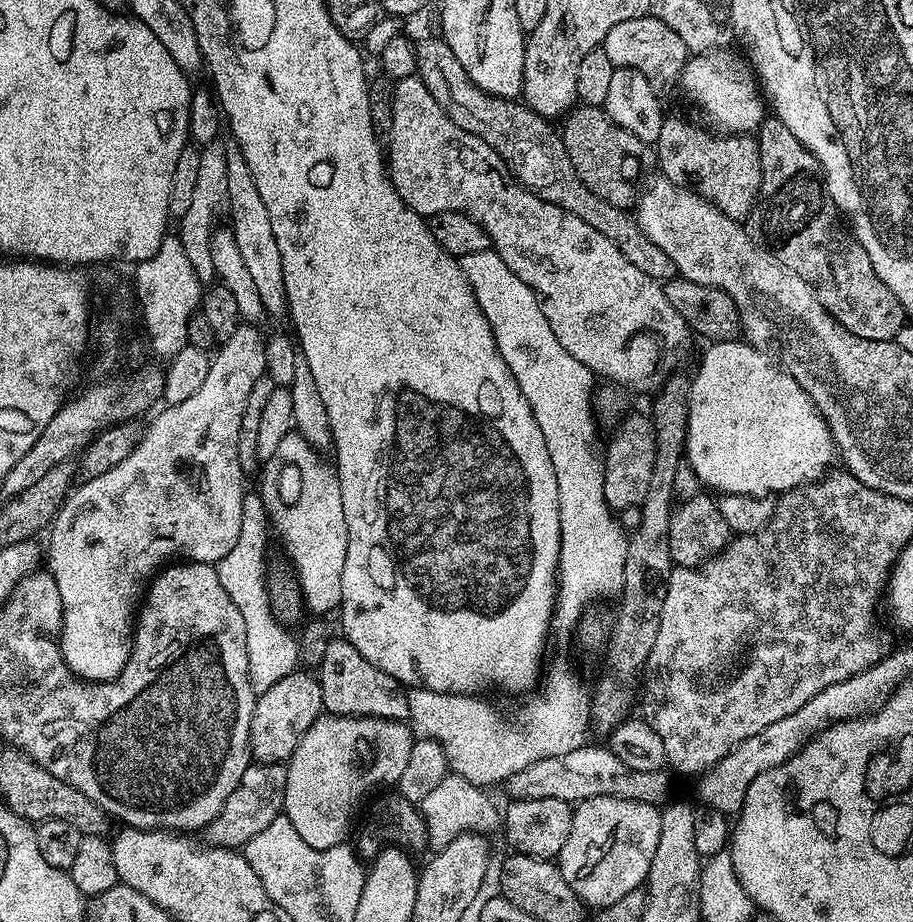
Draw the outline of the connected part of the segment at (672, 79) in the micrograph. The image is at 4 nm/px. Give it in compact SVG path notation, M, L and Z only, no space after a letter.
M643 16L642 18L630 18L626 22L618 22L610 34L606 34L602 45L606 58L615 68L633 68L638 70L638 74L643 74L646 82L656 93L665 94L673 87L677 87L680 72L684 68L685 62L690 58L687 46L662 22L653 16Z

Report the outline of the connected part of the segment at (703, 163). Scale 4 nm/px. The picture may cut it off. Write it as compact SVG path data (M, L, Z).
M665 115L662 134L658 134L654 145L659 175L681 186L689 184L692 191L709 200L722 214L743 221L751 217L756 197L760 195L759 143L748 134L717 134L701 124Z

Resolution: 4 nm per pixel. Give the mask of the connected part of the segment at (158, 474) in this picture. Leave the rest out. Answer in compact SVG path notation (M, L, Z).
M241 322L238 330L219 345L220 349L215 349L202 387L186 398L186 402L161 407L143 429L138 446L134 446L114 470L83 481L52 521L47 533L46 568L54 582L58 582L58 594L62 594L62 658L76 676L93 682L110 682L122 674L128 655L132 653L130 637L134 632L138 602L145 599L150 581L165 565L169 562L215 562L226 558L234 542L238 542L242 530L242 498L246 491L246 472L238 458L238 438L246 398L250 398L254 382L266 372L266 340L263 335L260 337L260 330Z

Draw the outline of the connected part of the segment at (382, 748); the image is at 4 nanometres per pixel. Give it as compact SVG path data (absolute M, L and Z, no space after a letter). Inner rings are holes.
M322 714L306 730L302 742L294 754L286 761L288 781L284 795L283 815L288 817L289 824L298 830L298 838L314 850L330 850L345 843L349 838L348 827L352 824L352 815L360 804L360 799L371 788L379 784L395 785L410 762L410 752L414 733L403 720L387 720L377 716L334 716Z

